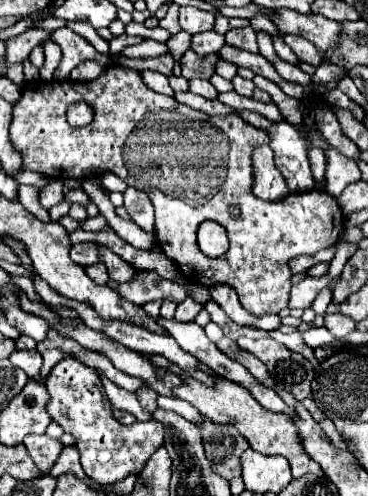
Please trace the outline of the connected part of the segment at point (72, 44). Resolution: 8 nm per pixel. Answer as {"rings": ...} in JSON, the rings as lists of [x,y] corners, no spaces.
{"rings":[[[63,27],[63,29],[57,29],[53,31],[51,39],[61,47],[63,51],[63,59],[55,71],[55,79],[57,81],[67,81],[69,79],[69,73],[73,67],[77,67],[81,61],[97,61],[99,65],[103,67],[109,67],[111,59],[107,55],[101,55],[87,39],[83,39],[81,35],[73,33],[71,29]]]}

